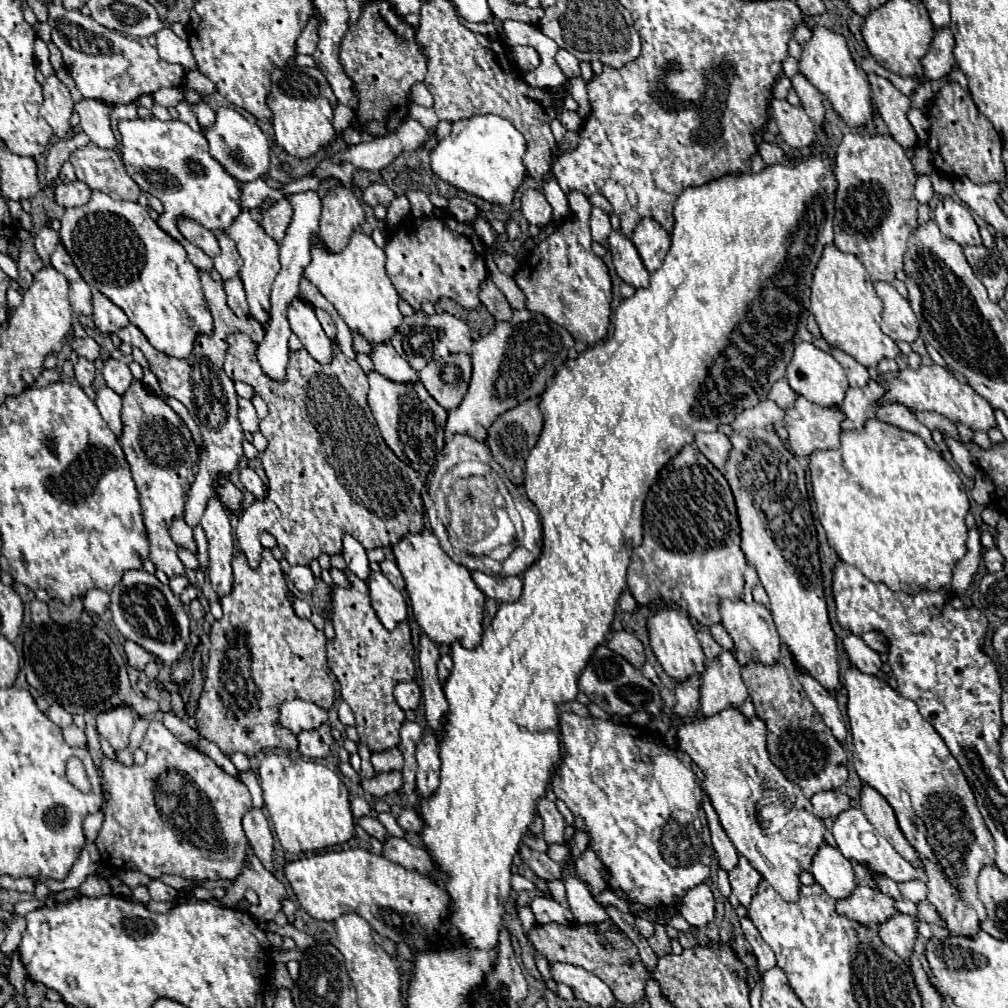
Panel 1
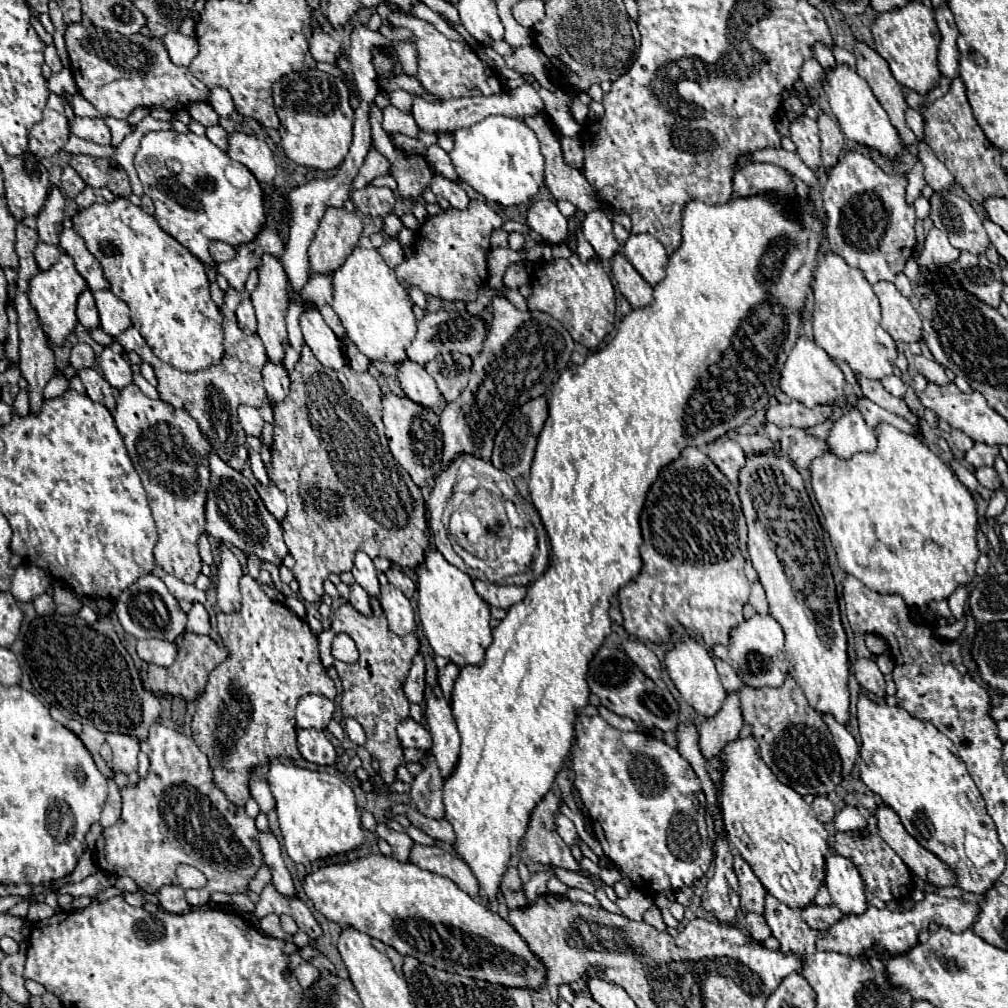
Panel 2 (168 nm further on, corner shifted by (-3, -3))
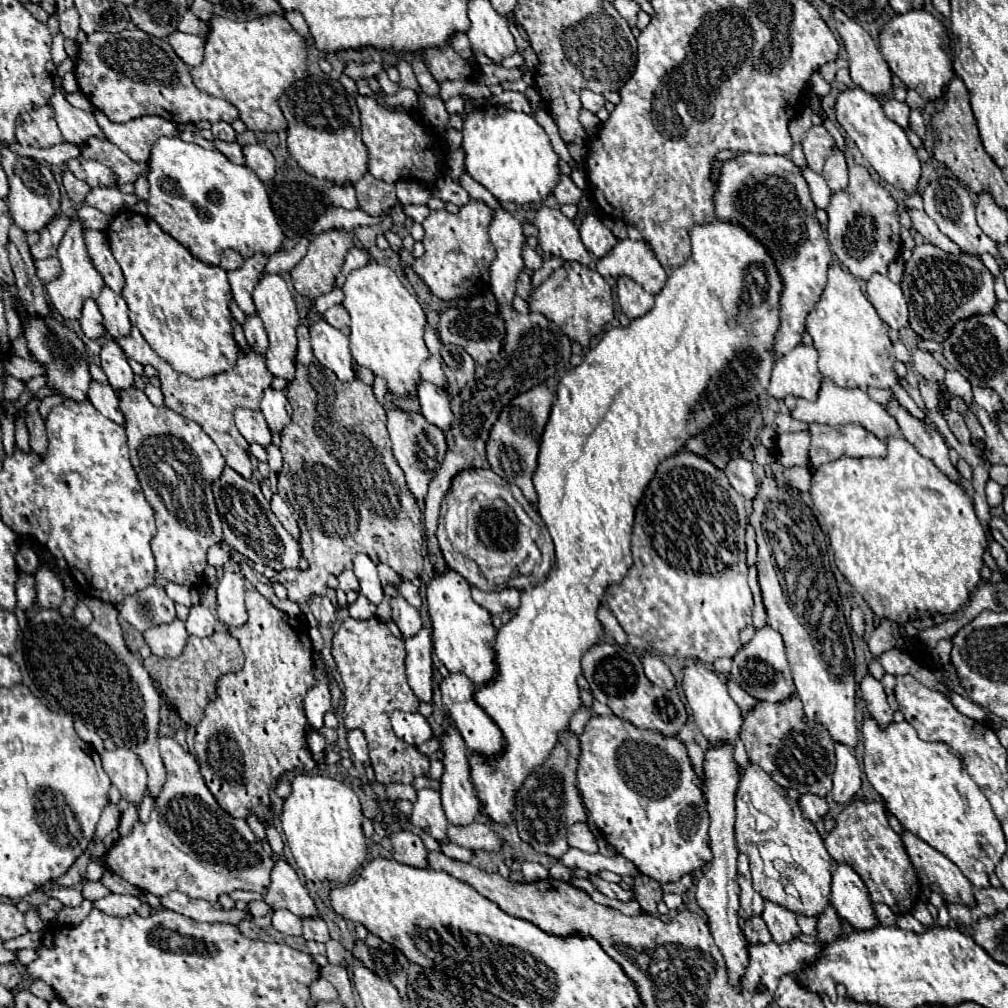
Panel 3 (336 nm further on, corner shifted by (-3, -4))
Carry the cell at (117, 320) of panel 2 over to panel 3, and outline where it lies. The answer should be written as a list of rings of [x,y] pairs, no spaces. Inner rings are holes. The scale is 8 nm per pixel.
[[[103,288],[103,292],[97,298],[97,306],[105,318],[105,330],[113,336],[113,338],[123,338],[129,336],[131,332],[131,322],[129,322],[129,308],[125,304],[125,300],[115,294],[111,288]]]

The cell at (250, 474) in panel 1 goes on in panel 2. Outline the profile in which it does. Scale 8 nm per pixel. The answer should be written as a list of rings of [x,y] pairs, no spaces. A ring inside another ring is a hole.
[[[257,483],[255,485],[259,497],[263,499],[267,511],[277,519],[281,521],[285,517],[285,511],[287,511],[287,505],[285,505],[285,495],[275,487],[275,485],[261,485]]]

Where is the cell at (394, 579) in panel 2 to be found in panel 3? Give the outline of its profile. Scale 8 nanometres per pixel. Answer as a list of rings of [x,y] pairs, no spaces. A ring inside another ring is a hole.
[[[403,580],[403,582],[397,586],[397,590],[401,592],[401,596],[403,596],[403,598],[413,606],[413,608],[421,610],[421,596],[419,596],[419,588],[417,588],[413,582]]]

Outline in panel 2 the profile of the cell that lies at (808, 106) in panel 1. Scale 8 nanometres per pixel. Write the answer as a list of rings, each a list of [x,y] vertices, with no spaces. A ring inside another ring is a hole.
[[[819,113],[817,117],[819,137],[821,137],[821,161],[825,167],[833,167],[845,147],[845,137],[837,121],[833,121],[827,113]]]

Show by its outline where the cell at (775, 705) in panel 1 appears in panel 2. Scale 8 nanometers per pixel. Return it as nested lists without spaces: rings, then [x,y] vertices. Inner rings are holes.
[[[789,675],[781,687],[749,687],[743,685],[739,691],[743,719],[753,727],[753,737],[759,743],[759,753],[767,767],[777,775],[777,779],[793,787],[799,795],[827,795],[841,783],[841,759],[833,743],[833,735],[823,723],[821,715],[811,709],[801,687]]]

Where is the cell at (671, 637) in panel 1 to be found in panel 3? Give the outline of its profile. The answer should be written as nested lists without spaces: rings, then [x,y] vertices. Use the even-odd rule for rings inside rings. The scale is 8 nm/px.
[[[695,662],[695,664],[687,666],[685,672],[683,672],[683,688],[685,688],[687,702],[693,710],[693,718],[697,722],[699,730],[703,732],[703,736],[707,738],[707,742],[711,746],[733,744],[739,738],[741,724],[743,724],[743,714],[737,708],[737,704],[733,704],[725,682],[719,680],[719,676],[713,670],[707,670],[701,662]]]

